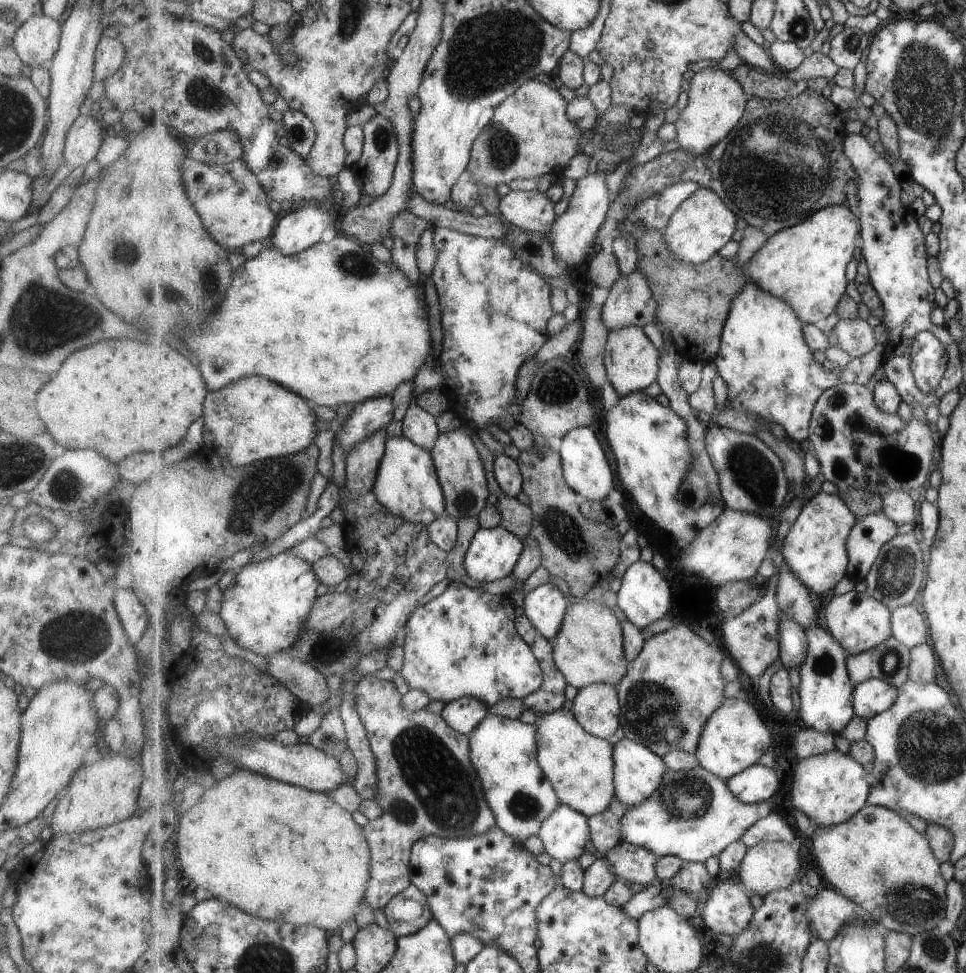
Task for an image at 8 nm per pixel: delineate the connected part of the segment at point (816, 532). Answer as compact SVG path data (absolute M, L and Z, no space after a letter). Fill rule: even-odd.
M817 493L802 508L800 515L784 540L782 553L790 569L798 574L805 586L827 598L843 578L848 576L850 556L848 538L857 524L856 514L839 494Z

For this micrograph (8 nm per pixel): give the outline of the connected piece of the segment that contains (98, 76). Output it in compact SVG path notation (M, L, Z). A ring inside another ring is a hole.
M102 36L94 52L93 81L100 81L112 75L121 66L124 56L121 41Z

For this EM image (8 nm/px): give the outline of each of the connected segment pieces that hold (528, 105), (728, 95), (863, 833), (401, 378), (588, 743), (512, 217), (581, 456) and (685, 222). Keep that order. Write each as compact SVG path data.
M536 79L525 82L515 94L504 100L492 121L477 137L467 177L495 190L516 178L537 178L553 170L565 170L577 155L583 132L568 115L568 102L561 92Z
M716 66L689 75L687 86L688 103L673 120L677 130L675 143L678 148L698 157L708 153L739 124L739 120L745 116L750 96L729 71Z
M865 805L854 817L851 817L847 822L833 825L832 827L814 827L815 833L813 836L809 835L809 844L812 854L815 856L818 862L817 872L821 876L822 883L832 887L836 891L841 892L847 898L850 898L853 902L860 904L863 908L870 912L870 916L875 919L881 926L884 926L888 931L897 931L900 933L909 933L914 937L921 934L923 930L933 931L934 928L939 926L941 920L945 920L947 916L947 885L948 882L943 878L941 874L941 861L937 858L937 855L933 852L932 846L929 844L929 839L926 835L917 833L917 830L909 824L909 821L901 816L897 811L889 810L887 807L879 805Z
M338 232L330 241L319 241L317 244L292 255L286 255L271 246L262 249L258 255L246 259L243 266L237 268L237 272L233 276L233 284L231 284L229 294L227 294L227 300L221 304L219 314L213 314L209 324L199 334L187 336L187 342L201 362L201 370L203 370L202 373L209 392L224 389L232 382L239 381L240 378L259 376L278 382L286 389L292 390L321 406L336 409L342 404L357 405L369 399L393 394L401 382L412 381L428 361L428 356L432 352L431 330L429 330L429 320L427 319L427 306L425 305L425 310L425 302L417 296L417 289L417 286L406 277L406 274L394 263L392 258L389 265L377 260L371 254L369 245L362 243L355 237L349 238L345 233Z
M561 707L552 713L541 714L537 720L538 731L538 761L547 778L553 783L560 801L573 810L587 815L589 818L609 810L612 800L616 796L616 759L614 758L614 745L610 739L593 736L577 720L572 710Z
M509 191L501 197L500 211L507 220L522 229L550 234L558 217L556 202L545 192Z
M579 427L562 439L560 453L564 462L564 475L569 486L582 499L600 501L609 496L615 486L615 474L603 444L597 438L598 431L592 427Z
M701 187L681 203L673 213L672 220L665 228L664 235L670 249L682 260L694 265L700 265L719 252L737 230L738 216L733 209L717 194L716 190Z

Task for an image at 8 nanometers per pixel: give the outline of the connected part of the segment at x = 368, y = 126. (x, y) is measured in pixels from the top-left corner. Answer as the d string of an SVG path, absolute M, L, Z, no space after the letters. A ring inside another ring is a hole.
M376 113L363 126L364 129L364 151L362 157L351 171L355 176L355 182L363 194L377 197L384 195L391 188L396 166L399 162L400 143L398 142L398 132L396 126L385 115Z

